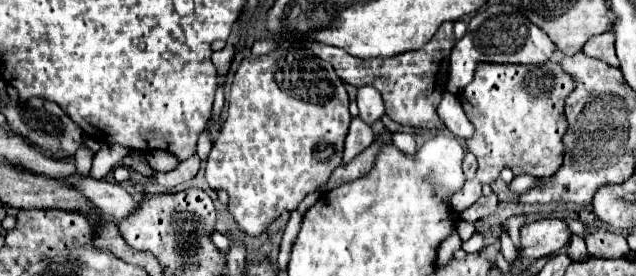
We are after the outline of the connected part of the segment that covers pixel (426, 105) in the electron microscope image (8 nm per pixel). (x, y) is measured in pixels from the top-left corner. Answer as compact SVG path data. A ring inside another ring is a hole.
M453 22L441 24L437 34L431 42L427 42L419 50L409 50L403 54L397 54L393 58L371 58L371 60L359 60L351 54L347 54L341 48L333 48L327 44L315 44L315 42L303 42L305 48L311 48L319 58L333 64L335 72L345 84L351 84L355 88L361 86L375 86L383 96L387 116L403 126L411 128L445 128L445 124L437 116L437 106L443 98L445 84L447 84L447 66L451 56L451 46L455 46L453 36Z

